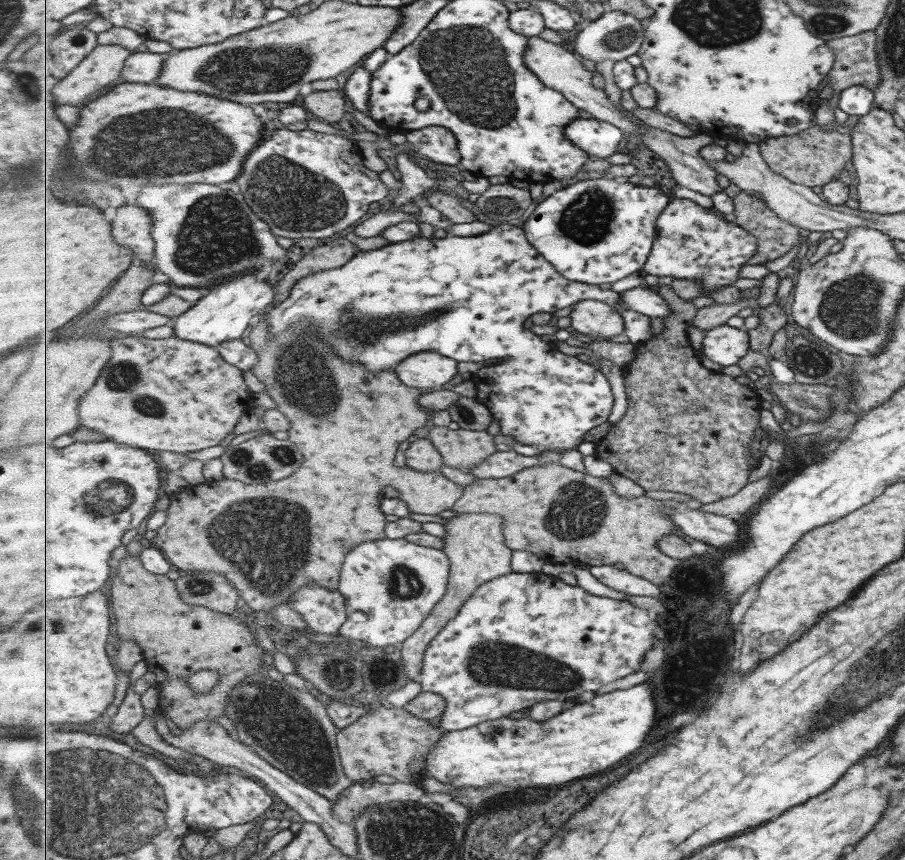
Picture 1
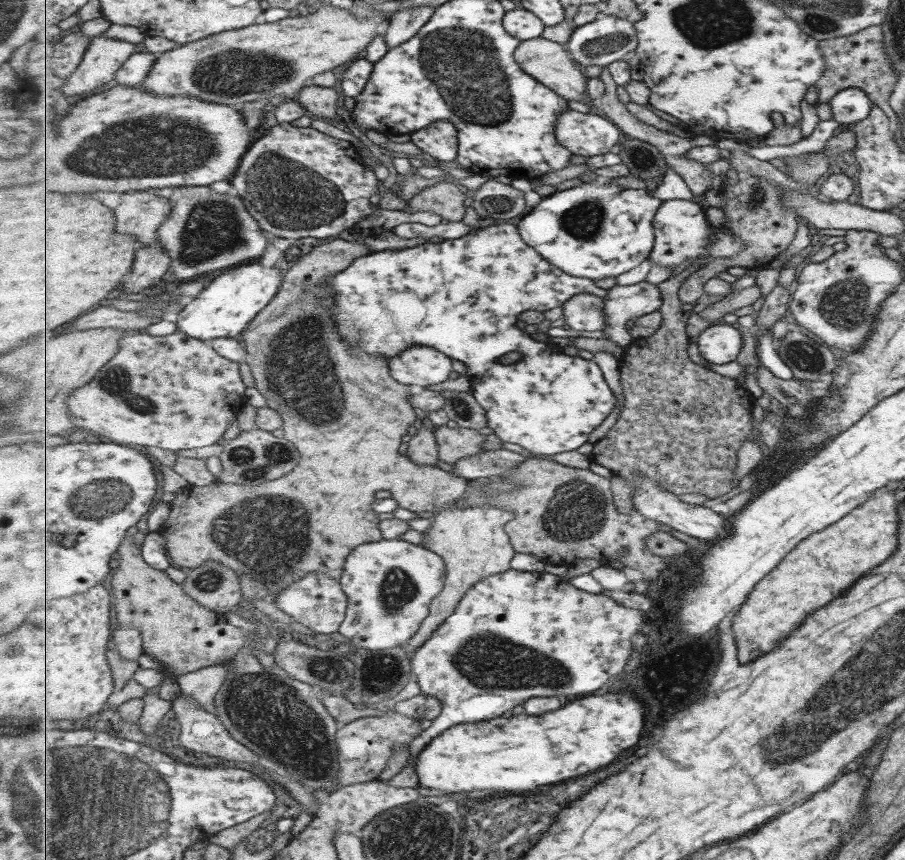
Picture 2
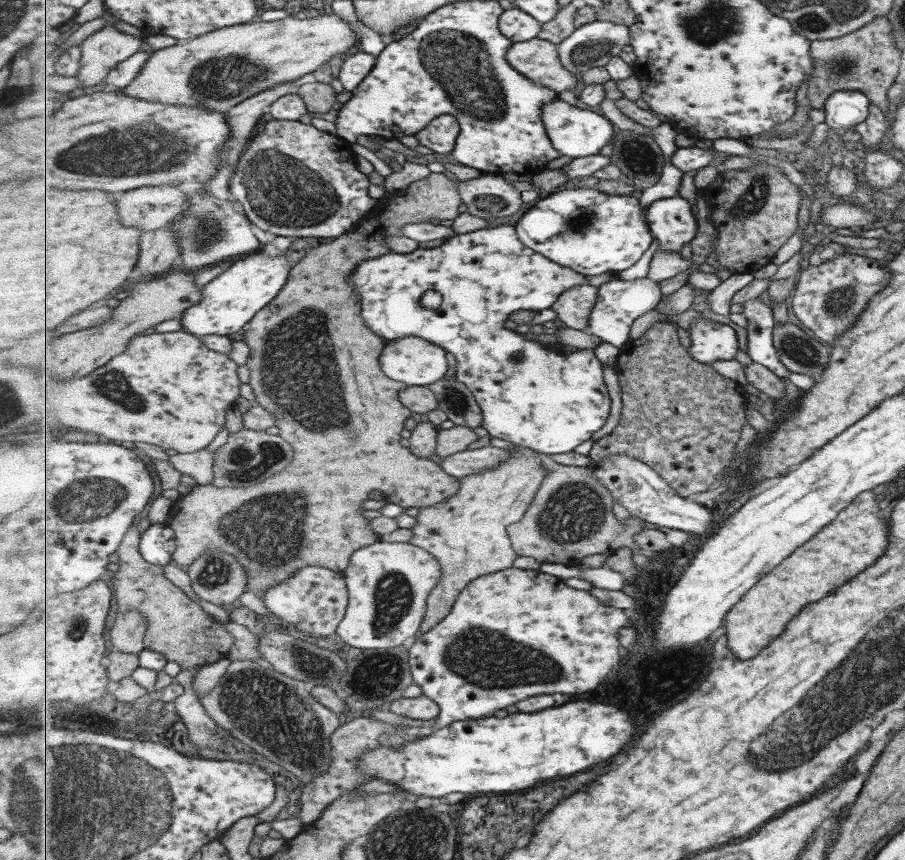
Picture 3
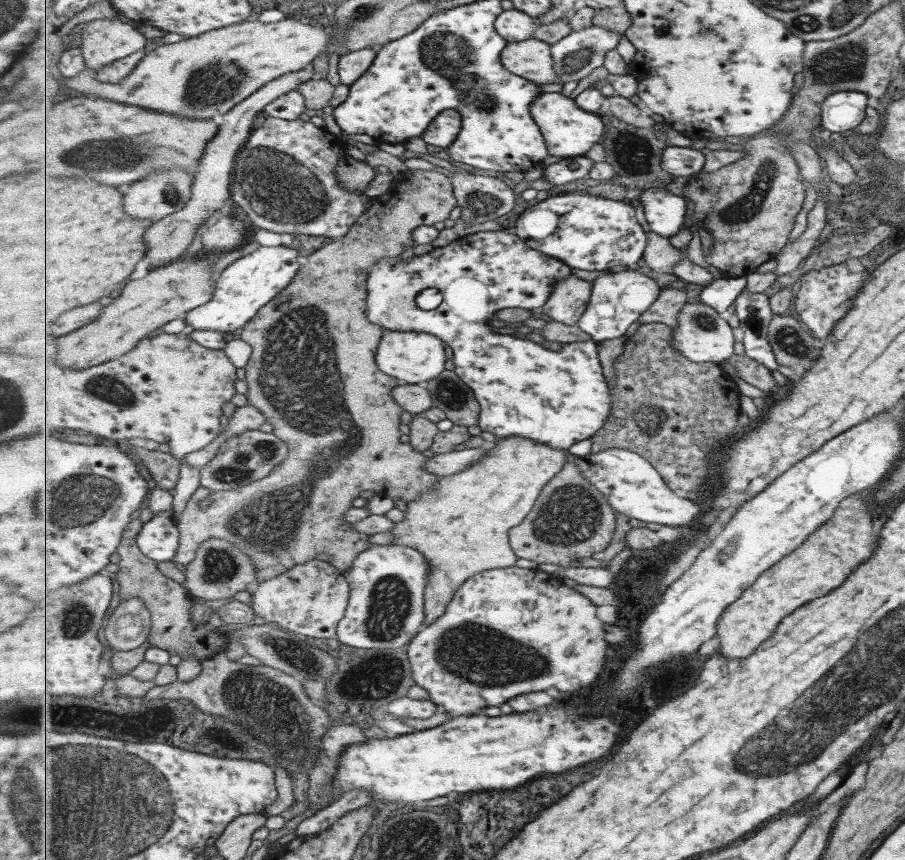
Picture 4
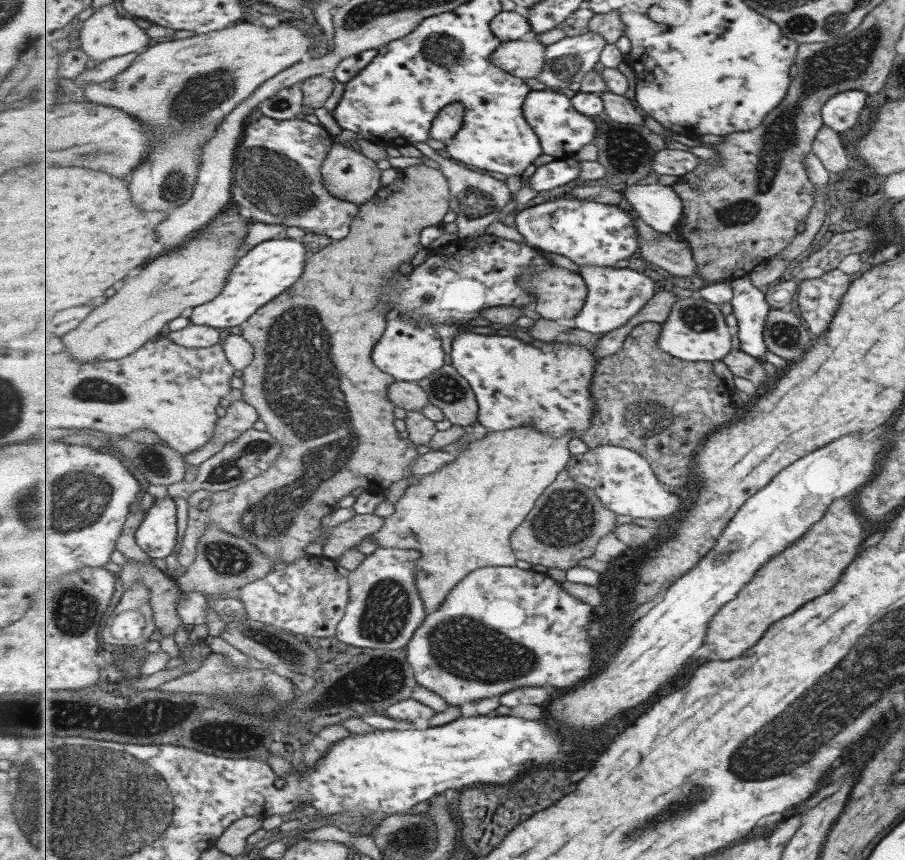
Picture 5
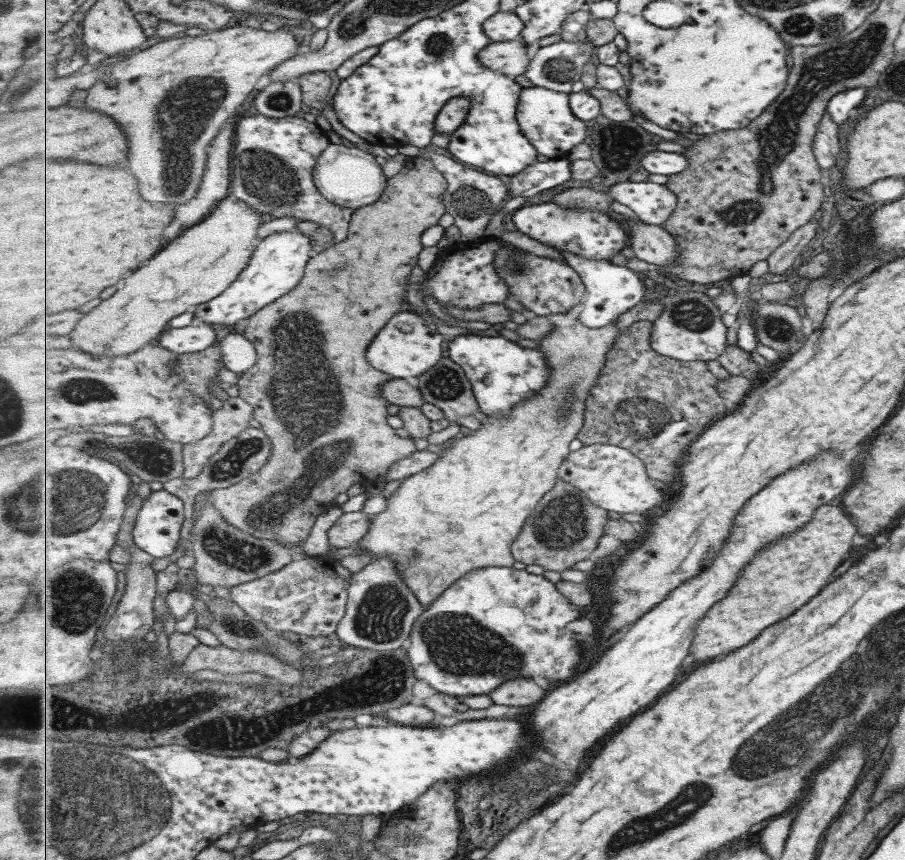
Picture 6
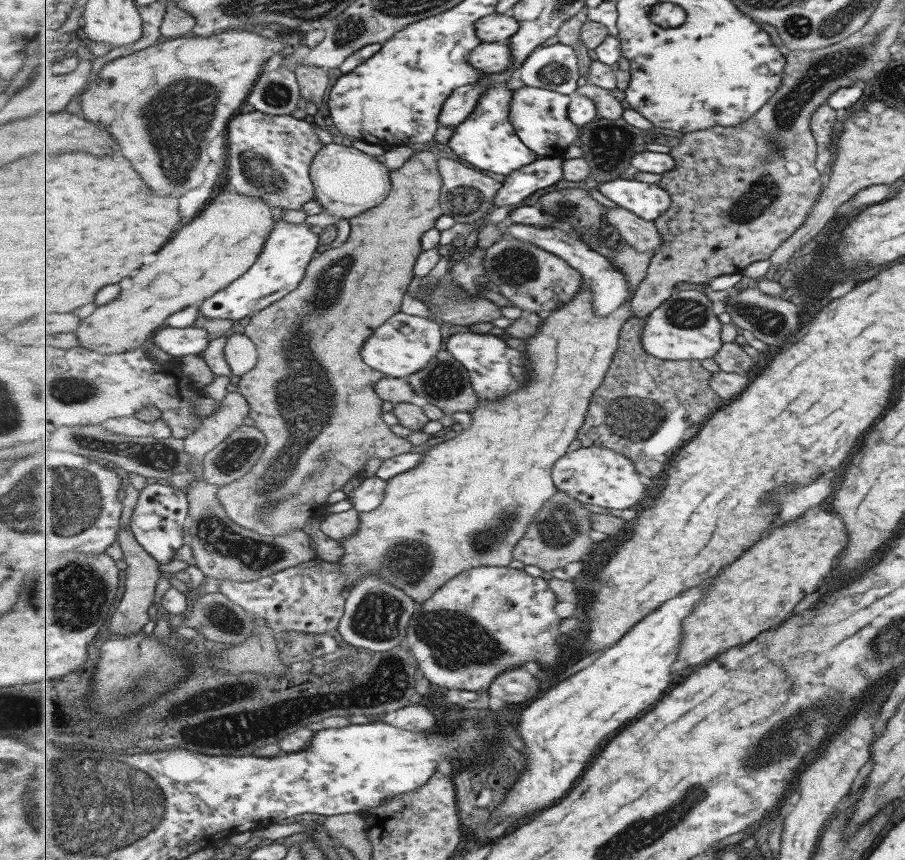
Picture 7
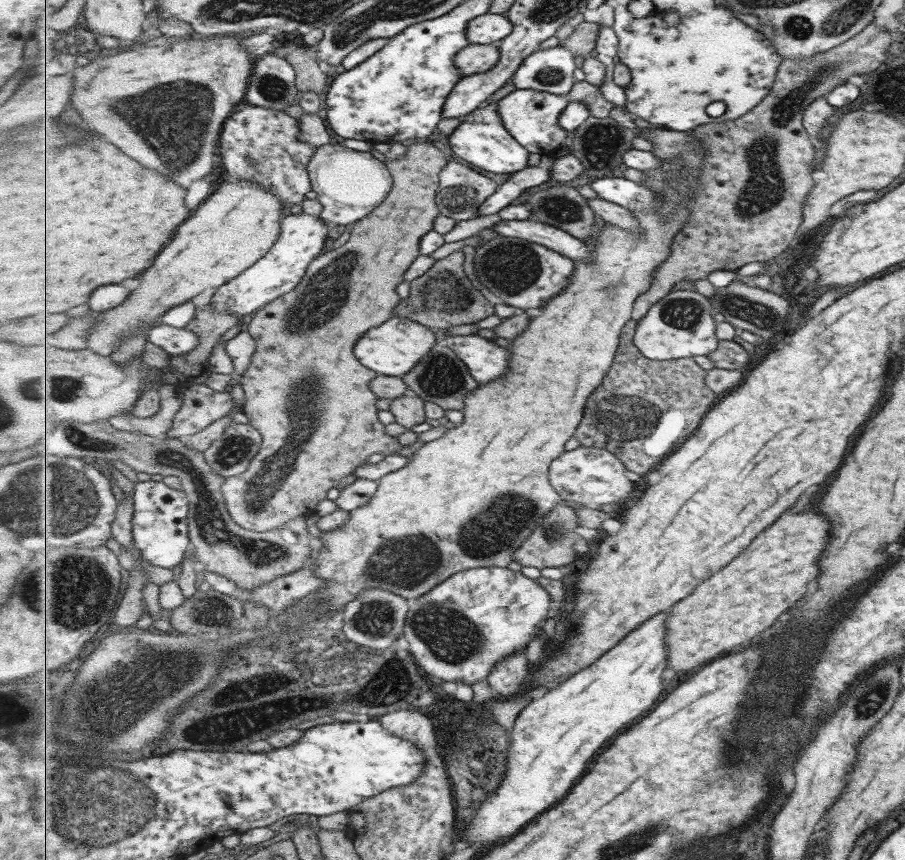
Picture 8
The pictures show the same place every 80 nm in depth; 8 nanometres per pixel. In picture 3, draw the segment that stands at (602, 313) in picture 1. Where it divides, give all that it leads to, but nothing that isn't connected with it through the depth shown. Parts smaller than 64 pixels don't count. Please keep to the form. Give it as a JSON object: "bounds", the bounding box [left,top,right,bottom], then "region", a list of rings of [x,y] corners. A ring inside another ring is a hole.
{"bounds":[552,284,598,330],"region":[[[589,284],[579,285],[563,292],[552,309],[556,313],[557,323],[585,330],[597,301],[598,288]]]}

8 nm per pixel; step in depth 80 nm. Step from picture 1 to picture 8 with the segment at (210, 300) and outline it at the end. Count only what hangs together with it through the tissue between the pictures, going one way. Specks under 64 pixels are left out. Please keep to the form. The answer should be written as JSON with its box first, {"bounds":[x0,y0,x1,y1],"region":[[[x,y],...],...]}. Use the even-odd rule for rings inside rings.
{"bounds":[211,211,329,320],"region":[[[301,211],[290,214],[282,220],[282,234],[273,248],[261,261],[257,261],[237,278],[219,287],[211,299],[211,303],[222,313],[244,316],[247,320],[273,302],[276,298],[290,293],[306,276],[307,270],[325,248],[325,240],[329,236],[329,224],[320,215],[312,216]]]}

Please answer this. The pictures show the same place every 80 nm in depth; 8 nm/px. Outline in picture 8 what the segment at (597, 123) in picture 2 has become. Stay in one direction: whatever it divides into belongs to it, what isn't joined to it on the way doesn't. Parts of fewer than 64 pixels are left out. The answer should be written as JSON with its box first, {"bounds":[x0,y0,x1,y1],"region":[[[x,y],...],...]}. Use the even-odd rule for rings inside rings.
{"bounds":[502,89,572,156],"region":[[[515,89],[502,98],[502,121],[506,129],[531,153],[554,156],[555,148],[569,145],[572,133],[559,126],[559,117],[571,103],[570,95],[557,95],[540,90]]]}

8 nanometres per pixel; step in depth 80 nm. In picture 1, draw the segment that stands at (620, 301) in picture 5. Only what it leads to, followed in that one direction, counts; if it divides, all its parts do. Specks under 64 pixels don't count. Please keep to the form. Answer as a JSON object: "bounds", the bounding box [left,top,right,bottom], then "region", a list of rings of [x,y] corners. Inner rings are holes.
{"bounds":[620,285,672,319],"region":[[[639,285],[623,291],[620,295],[622,296],[622,306],[627,310],[634,310],[649,317],[662,319],[672,313],[665,298],[659,292],[651,290],[649,286],[641,287]]]}

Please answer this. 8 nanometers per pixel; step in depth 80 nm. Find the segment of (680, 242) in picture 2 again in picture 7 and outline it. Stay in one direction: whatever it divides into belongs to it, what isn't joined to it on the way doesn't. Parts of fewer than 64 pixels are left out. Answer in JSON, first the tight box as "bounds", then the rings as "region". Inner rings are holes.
{"bounds":[598,178,672,222],"region":[[[618,178],[602,183],[598,190],[619,207],[651,222],[659,220],[672,205],[671,195],[658,183]]]}

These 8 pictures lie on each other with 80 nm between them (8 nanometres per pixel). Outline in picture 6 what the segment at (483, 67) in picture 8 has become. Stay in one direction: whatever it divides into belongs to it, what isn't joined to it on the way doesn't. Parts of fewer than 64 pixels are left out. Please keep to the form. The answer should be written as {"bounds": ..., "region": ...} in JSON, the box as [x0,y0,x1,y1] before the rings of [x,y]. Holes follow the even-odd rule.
{"bounds":[478,39,537,78],"region":[[[522,39],[494,42],[481,50],[478,59],[487,68],[514,78],[527,74],[526,70],[537,49],[529,47]]]}

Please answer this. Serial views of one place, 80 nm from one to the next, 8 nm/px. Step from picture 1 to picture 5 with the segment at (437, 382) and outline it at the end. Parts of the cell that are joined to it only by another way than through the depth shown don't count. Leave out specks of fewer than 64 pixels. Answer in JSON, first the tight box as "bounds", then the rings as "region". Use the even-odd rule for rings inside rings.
{"bounds":[372,316,445,382],"region":[[[392,316],[389,319],[387,330],[383,333],[383,336],[379,339],[377,345],[375,345],[372,358],[375,364],[387,374],[392,374],[397,381],[405,382],[418,382],[431,376],[435,371],[438,371],[445,365],[445,350],[443,350],[443,344],[441,344],[441,336],[439,332],[432,328],[431,325],[420,325],[406,319],[405,317]]]}

